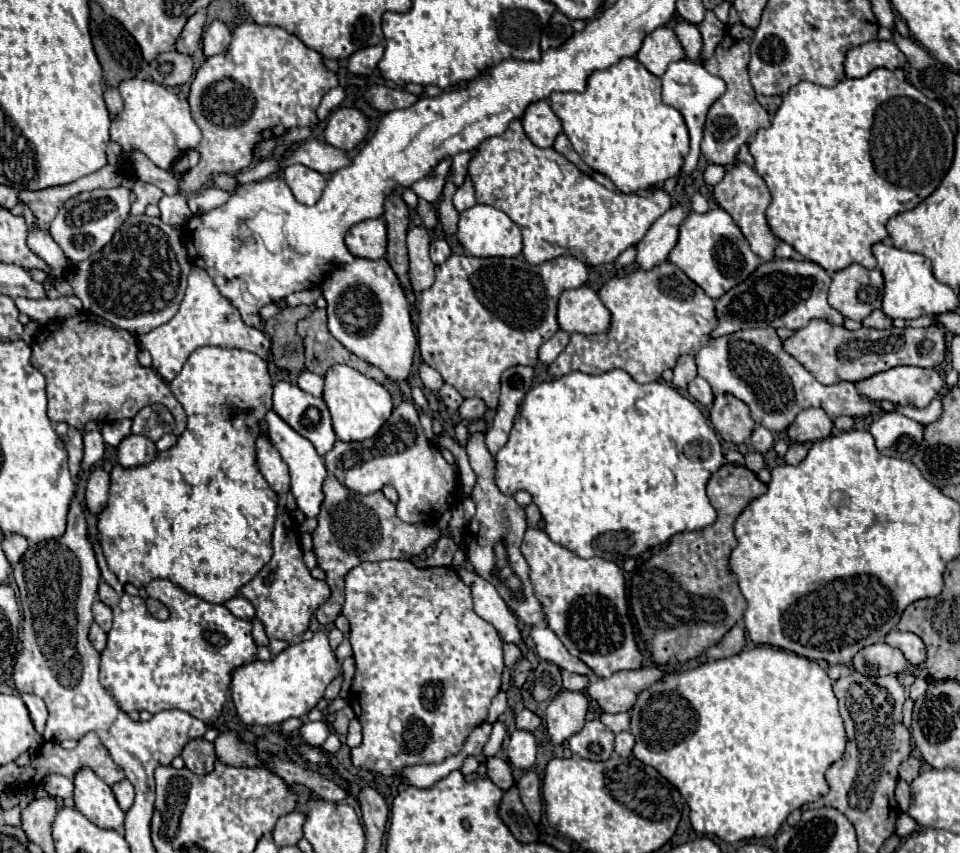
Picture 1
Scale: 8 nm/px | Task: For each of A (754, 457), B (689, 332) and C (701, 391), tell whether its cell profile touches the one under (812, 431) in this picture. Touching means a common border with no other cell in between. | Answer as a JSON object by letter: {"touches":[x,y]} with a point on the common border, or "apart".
{"A":"apart","B":"apart","C":"apart"}

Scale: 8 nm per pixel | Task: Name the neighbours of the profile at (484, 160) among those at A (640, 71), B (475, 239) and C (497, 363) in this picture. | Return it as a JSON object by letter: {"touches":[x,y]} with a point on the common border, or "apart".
{"A":{"touches":[531,139]},"B":{"touches":[509,218]},"C":{"touches":[554,258]}}

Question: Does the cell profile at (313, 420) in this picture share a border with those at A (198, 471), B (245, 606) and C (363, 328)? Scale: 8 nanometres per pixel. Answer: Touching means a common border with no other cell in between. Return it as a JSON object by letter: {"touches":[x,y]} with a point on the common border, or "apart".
{"A":{"touches":[272,396]},"B":"apart","C":"apart"}

